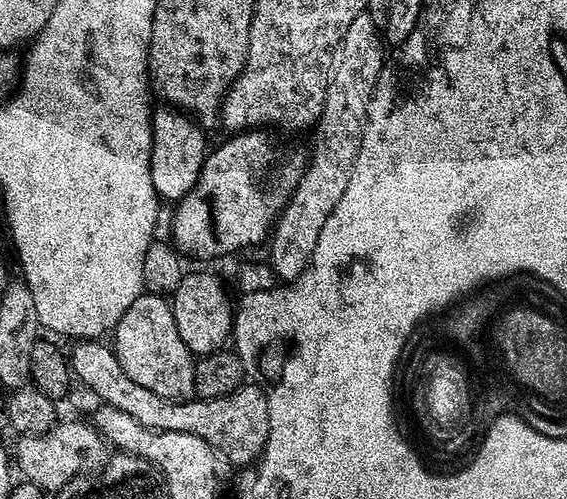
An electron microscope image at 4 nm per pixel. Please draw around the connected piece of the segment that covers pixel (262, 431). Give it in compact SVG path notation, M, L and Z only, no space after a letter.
M81 340L74 346L77 347L73 354L71 350L72 377L104 405L119 408L119 412L127 412L127 416L139 420L139 424L147 429L187 432L191 436L199 436L199 440L207 440L207 444L234 467L245 466L248 462L256 463L265 451L269 417L267 396L262 387L242 384L237 390L218 399L172 402L135 384L135 380L131 380L131 376L119 368L119 360L113 354L112 345L99 340Z

